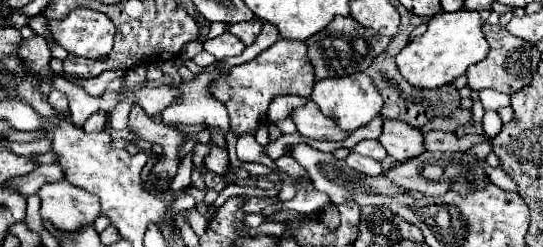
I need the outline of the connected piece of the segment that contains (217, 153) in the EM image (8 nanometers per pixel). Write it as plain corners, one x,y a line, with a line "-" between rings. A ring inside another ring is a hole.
212,142
209,145
211,149
210,153
206,156
206,169
218,175
223,175
229,168
228,151

